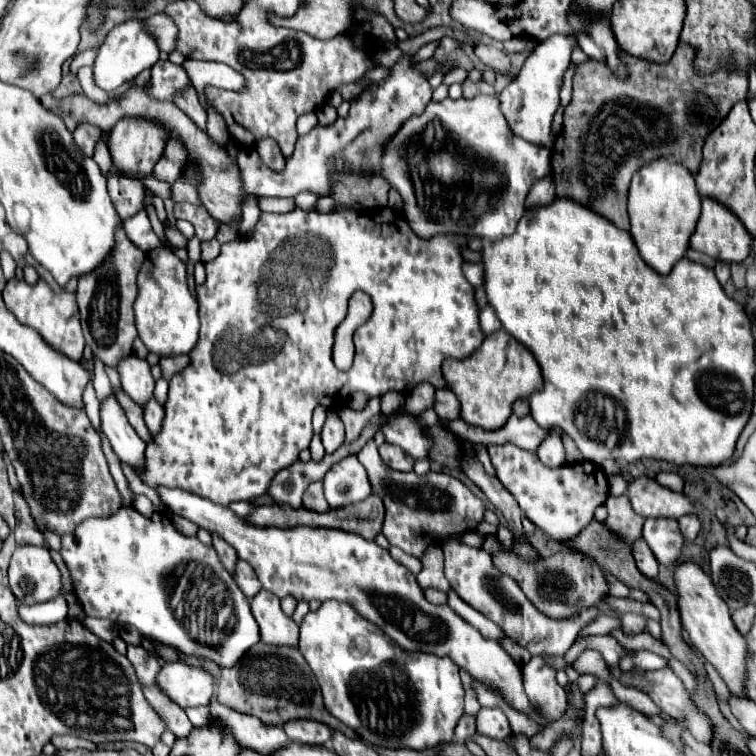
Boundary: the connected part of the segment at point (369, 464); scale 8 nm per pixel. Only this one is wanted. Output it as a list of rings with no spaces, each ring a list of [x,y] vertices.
[[[369,441],[359,453],[357,459],[367,469],[371,491],[383,499],[385,505],[385,521],[383,535],[389,545],[403,549],[405,553],[421,559],[423,553],[437,543],[447,541],[453,535],[463,535],[467,531],[475,531],[483,523],[485,505],[479,497],[475,497],[459,479],[451,477],[443,471],[429,471],[427,475],[417,473],[401,473],[383,463],[377,453],[375,441]]]

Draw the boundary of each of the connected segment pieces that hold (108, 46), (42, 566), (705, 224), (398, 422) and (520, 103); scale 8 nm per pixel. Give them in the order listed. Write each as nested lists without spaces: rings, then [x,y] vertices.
[[[131,19],[127,23],[121,23],[113,27],[105,39],[105,43],[99,47],[95,65],[93,65],[93,79],[95,85],[103,91],[111,93],[123,83],[135,81],[135,77],[143,71],[153,67],[159,61],[159,49],[155,45],[155,39],[145,31],[141,19]]]
[[[23,545],[13,551],[9,587],[23,605],[35,605],[59,597],[61,575],[47,547]]]
[[[703,197],[703,211],[697,221],[697,229],[691,237],[691,249],[707,253],[725,263],[741,263],[751,253],[751,235],[747,233],[745,225],[729,209],[725,209],[717,201],[711,201],[709,197]]]
[[[401,415],[391,419],[387,425],[381,427],[387,443],[399,445],[403,451],[407,451],[411,457],[421,459],[427,457],[431,449],[431,441],[423,435],[423,425],[415,421],[413,415]]]
[[[551,35],[535,47],[535,51],[527,57],[523,69],[517,73],[517,77],[499,95],[501,109],[511,125],[511,131],[536,146],[549,149],[553,147],[555,133],[551,133],[551,123],[559,107],[559,87],[571,63],[571,51],[575,45],[575,37]]]

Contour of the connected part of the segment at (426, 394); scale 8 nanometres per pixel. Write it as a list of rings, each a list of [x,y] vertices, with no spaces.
[[[421,383],[419,387],[415,387],[409,397],[407,397],[407,405],[403,407],[403,411],[407,413],[419,413],[425,411],[429,407],[433,407],[433,399],[435,399],[435,387],[431,387],[431,383]]]

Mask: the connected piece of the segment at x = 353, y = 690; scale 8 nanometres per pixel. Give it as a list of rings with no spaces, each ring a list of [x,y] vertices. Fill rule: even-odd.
[[[323,601],[317,611],[305,615],[299,635],[299,651],[319,681],[329,713],[349,725],[363,741],[391,749],[429,749],[453,741],[453,729],[461,719],[465,695],[459,667],[453,659],[399,649],[399,645],[395,645],[395,641],[391,641],[391,637],[387,637],[377,625],[359,617],[351,605],[341,601]]]

